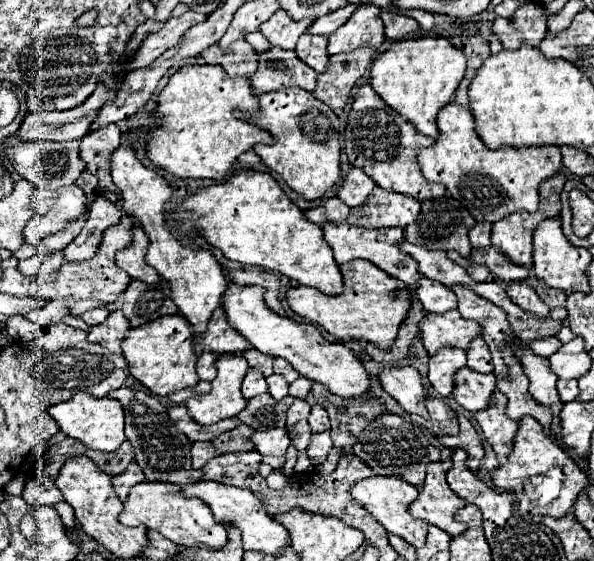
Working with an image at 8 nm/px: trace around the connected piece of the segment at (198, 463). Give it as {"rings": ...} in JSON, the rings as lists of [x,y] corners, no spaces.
{"rings":[[[197,441],[191,447],[191,459],[193,459],[193,467],[195,469],[203,469],[207,461],[211,461],[215,457],[215,449],[211,447],[209,441]]]}

